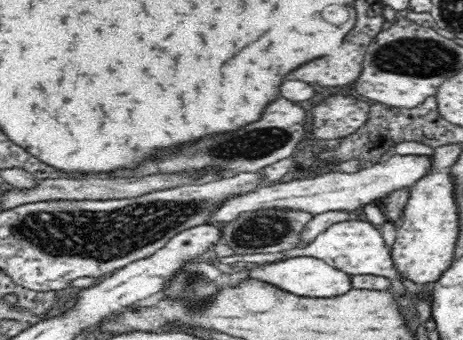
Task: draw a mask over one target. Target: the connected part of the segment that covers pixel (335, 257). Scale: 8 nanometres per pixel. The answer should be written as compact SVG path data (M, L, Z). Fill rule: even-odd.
M344 220L334 223L320 235L317 235L314 241L311 241L307 246L296 247L296 249L290 249L290 251L282 251L282 253L254 253L254 255L234 254L230 255L230 257L217 257L217 260L225 265L236 264L242 261L247 266L253 266L299 256L317 257L324 260L327 265L352 276L378 275L387 277L390 280L390 288L393 292L397 292L400 295L405 295L406 293L406 288L395 271L391 251L386 247L381 231L368 220Z

